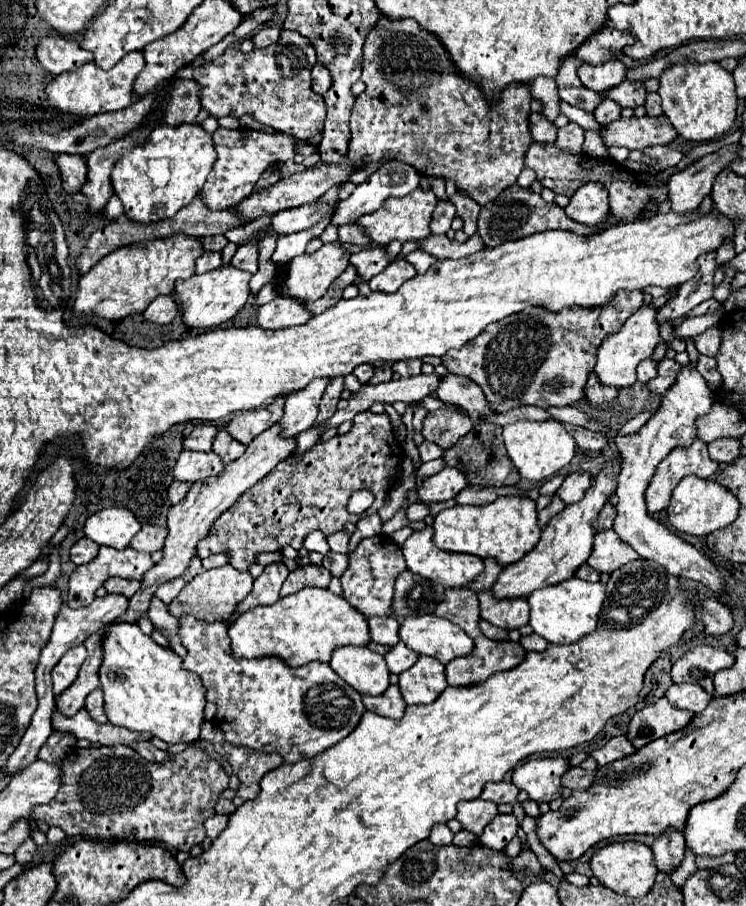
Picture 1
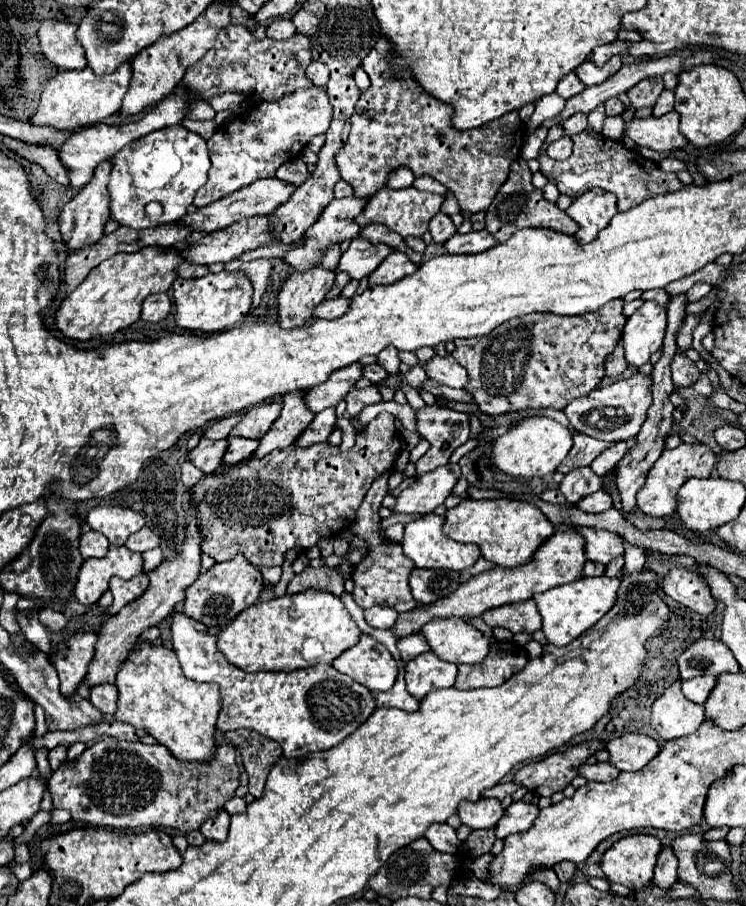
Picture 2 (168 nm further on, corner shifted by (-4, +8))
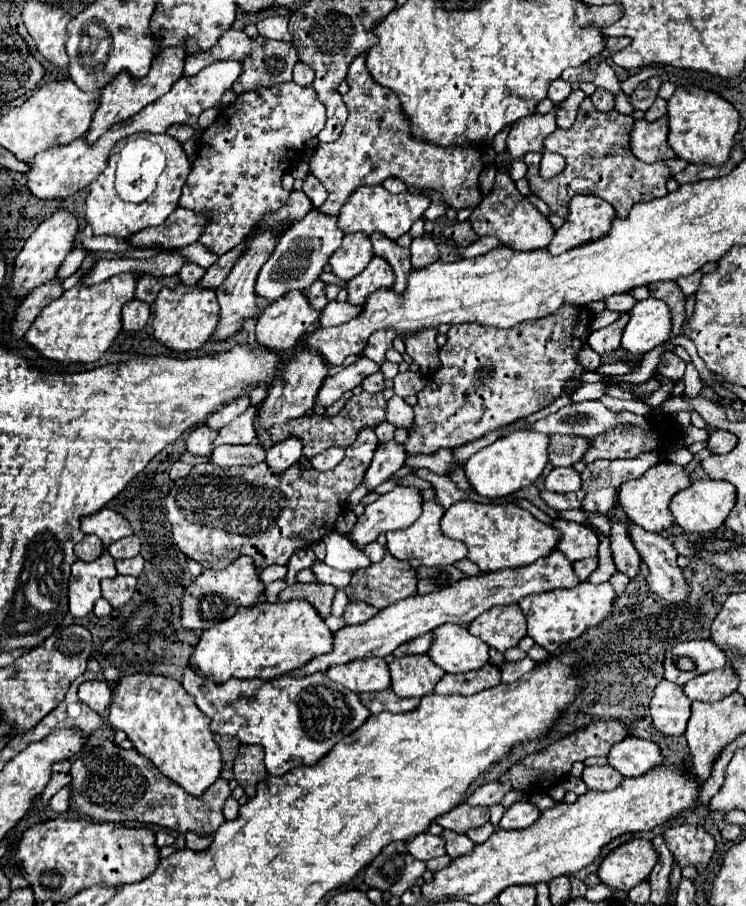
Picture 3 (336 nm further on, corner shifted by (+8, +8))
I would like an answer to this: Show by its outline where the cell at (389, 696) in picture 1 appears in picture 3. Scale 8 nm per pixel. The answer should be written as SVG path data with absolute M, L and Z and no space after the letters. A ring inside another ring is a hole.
M388 687L384 691L376 691L376 693L362 693L360 701L376 715L380 711L392 711L392 713L406 713L412 711L420 705L420 699L400 699L396 697L396 693Z

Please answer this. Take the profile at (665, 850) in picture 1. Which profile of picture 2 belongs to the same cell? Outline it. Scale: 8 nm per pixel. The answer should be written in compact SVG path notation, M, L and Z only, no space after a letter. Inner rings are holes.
M662 847L662 851L658 853L658 861L656 861L656 869L654 869L654 883L658 887L672 887L678 877L676 877L676 869L678 869L678 857L674 853L674 849Z

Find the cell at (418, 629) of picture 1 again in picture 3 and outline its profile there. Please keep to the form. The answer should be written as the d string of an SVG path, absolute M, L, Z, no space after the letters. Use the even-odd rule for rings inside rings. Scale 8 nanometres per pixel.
M442 625L432 631L434 643L428 657L446 673L474 671L488 663L490 647L478 637L470 635L462 625Z

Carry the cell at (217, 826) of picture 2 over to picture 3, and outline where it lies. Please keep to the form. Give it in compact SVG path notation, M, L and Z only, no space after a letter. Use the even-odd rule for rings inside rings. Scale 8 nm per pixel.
M186 833L186 849L192 851L206 851L212 843L212 837L208 835L196 835L196 833Z

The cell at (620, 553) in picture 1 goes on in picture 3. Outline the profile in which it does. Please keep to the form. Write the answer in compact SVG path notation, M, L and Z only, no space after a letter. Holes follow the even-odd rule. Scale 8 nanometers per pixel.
M554 519L552 525L562 533L558 551L564 553L568 561L574 563L598 555L598 537L592 529L566 519Z

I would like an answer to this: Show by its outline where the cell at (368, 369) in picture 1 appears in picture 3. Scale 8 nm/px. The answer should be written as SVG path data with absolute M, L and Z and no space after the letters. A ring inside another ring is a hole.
M374 373L362 381L362 389L368 393L380 393L384 391L384 377L382 373Z

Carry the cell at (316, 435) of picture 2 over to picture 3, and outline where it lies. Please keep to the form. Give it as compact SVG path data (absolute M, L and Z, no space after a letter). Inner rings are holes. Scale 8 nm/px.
M290 437L286 441L276 443L274 447L270 447L266 451L266 463L268 463L268 467L276 475L280 475L280 473L284 473L284 469L288 469L294 463L298 463L300 455L302 455L302 443L300 443L300 439Z

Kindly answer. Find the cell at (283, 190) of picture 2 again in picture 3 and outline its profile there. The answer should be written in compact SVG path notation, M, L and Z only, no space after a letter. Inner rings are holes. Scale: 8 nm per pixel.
M178 207L164 225L156 229L142 229L134 233L128 243L134 247L162 247L162 249L178 249L190 243L196 243L200 233L204 231L206 217L196 211L188 211Z

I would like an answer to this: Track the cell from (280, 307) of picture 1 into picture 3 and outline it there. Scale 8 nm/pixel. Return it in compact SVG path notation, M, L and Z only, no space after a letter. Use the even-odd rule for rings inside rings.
M330 301L322 313L320 313L320 325L322 327L336 327L342 323L348 323L352 319L356 319L362 313L364 307L356 307L350 303L338 303L338 301Z

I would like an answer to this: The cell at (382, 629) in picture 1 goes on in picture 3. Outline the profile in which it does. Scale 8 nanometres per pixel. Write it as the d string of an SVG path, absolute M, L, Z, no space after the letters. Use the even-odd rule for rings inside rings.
M348 601L348 605L346 605L346 609L344 609L344 621L348 623L348 625L358 625L358 623L364 623L364 621L368 621L368 619L372 619L374 615L376 615L378 611L372 607L372 605L368 605L368 603L356 603L356 601Z

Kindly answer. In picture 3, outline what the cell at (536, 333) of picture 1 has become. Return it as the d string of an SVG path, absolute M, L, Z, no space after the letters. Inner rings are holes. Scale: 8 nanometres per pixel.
M562 305L556 313L552 313L552 317L542 317L540 321L524 321L520 325L514 325L512 329L480 329L480 325L454 325L448 331L448 341L446 345L438 351L440 357L440 367L432 373L426 375L426 387L418 393L418 403L414 405L414 425L410 429L410 437L404 443L404 449L408 455L432 455L438 449L446 447L446 449L456 449L468 441L476 441L480 439L484 433L500 429L504 425L510 425L518 419L524 419L536 411L542 411L544 407L548 407L550 403L554 403L566 389L566 385L570 381L576 381L584 369L578 365L576 361L576 353L586 345L588 335L590 335L590 323L592 323L592 313L588 311L588 307L574 307L574 305Z

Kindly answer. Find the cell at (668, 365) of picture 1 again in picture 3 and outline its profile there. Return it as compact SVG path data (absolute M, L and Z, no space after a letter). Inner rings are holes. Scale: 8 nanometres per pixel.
M664 353L660 357L660 363L658 363L660 375L674 379L674 381L680 381L684 377L684 369L686 369L686 363L676 353Z

